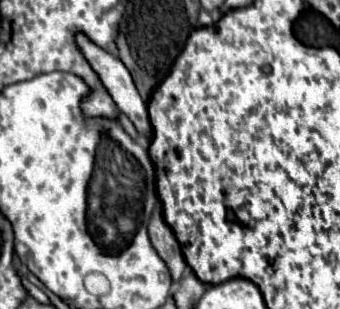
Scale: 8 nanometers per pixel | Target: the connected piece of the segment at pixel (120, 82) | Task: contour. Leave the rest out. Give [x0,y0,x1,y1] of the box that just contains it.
[76,36,152,138]

